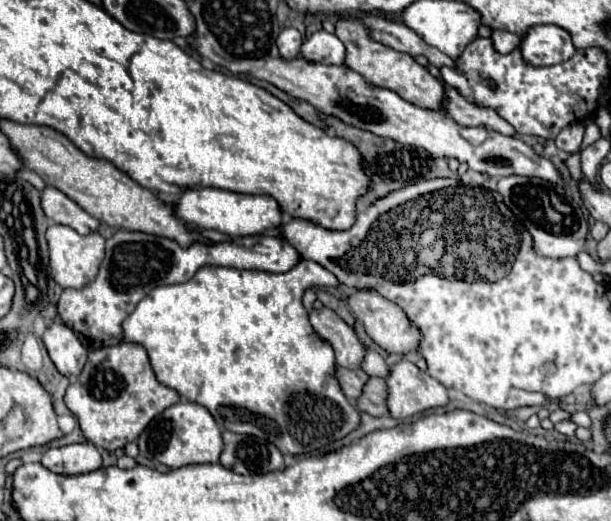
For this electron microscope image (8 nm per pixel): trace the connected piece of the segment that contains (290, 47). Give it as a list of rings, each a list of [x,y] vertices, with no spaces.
[[[289,27],[289,29],[283,29],[281,35],[277,37],[277,47],[279,47],[279,53],[285,57],[285,59],[295,59],[299,55],[299,49],[301,49],[301,43],[303,43],[303,37],[297,29]]]

